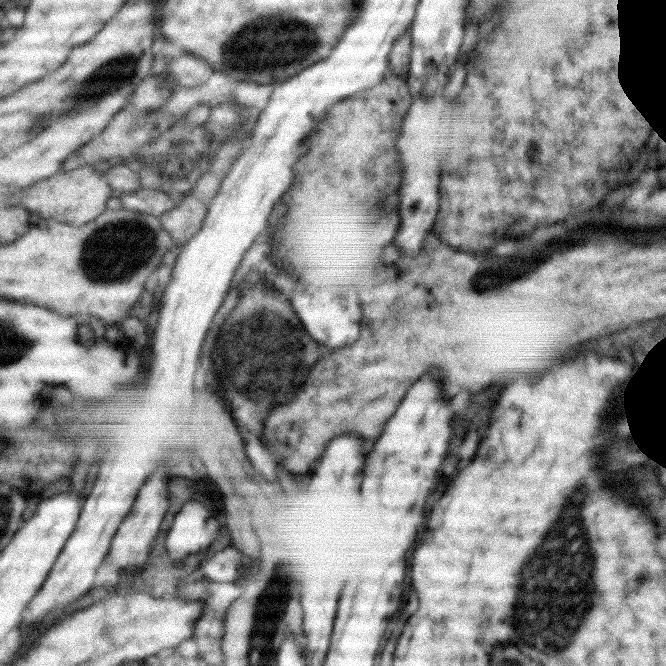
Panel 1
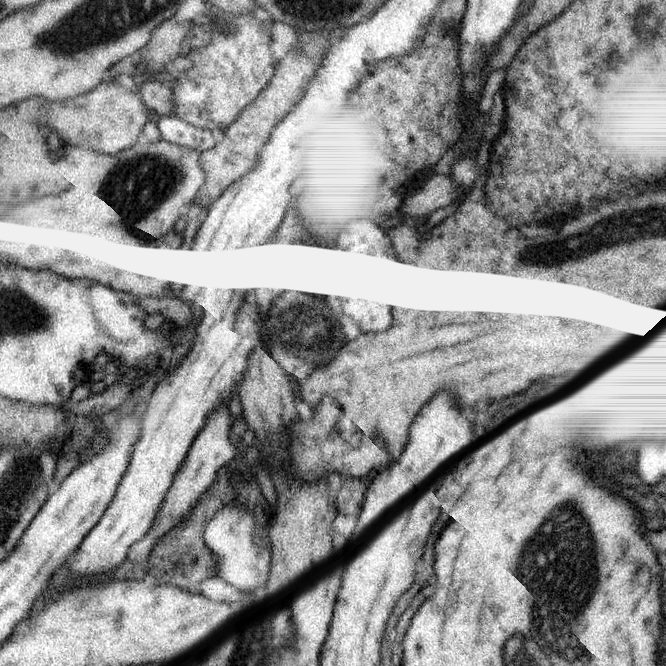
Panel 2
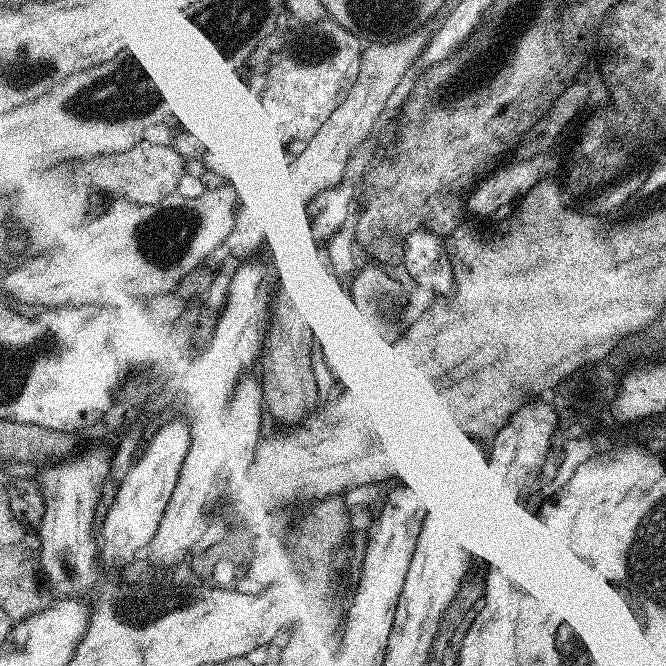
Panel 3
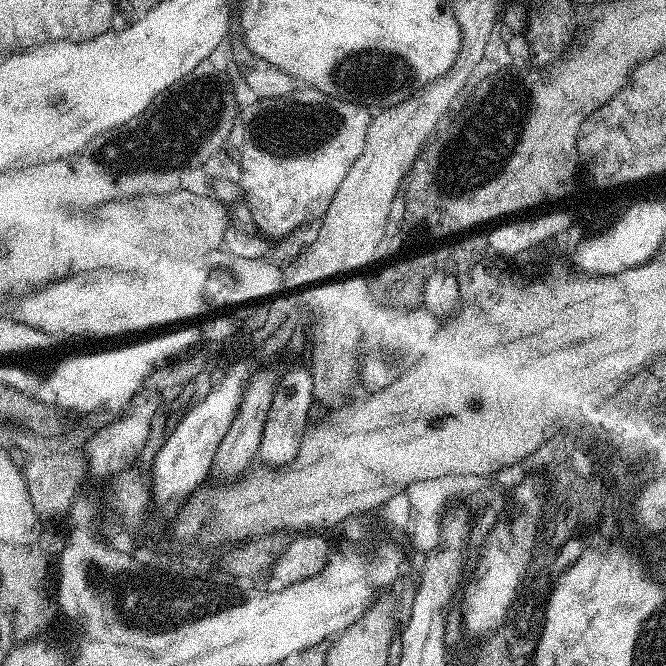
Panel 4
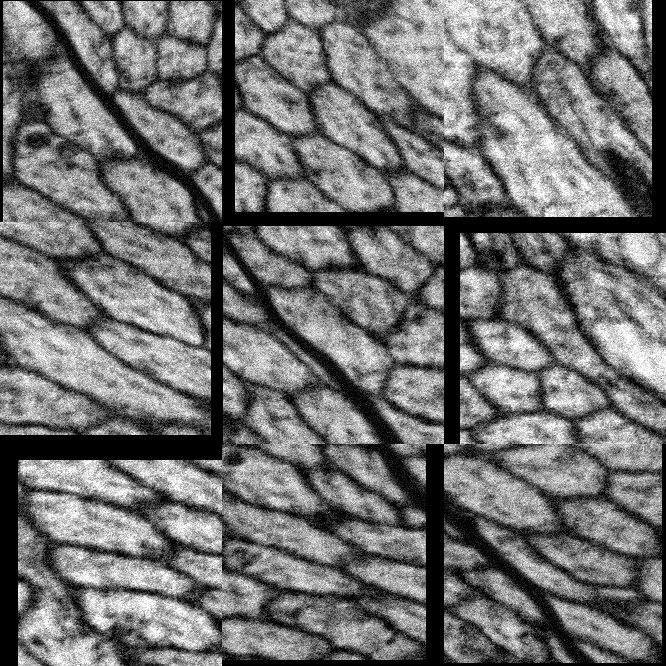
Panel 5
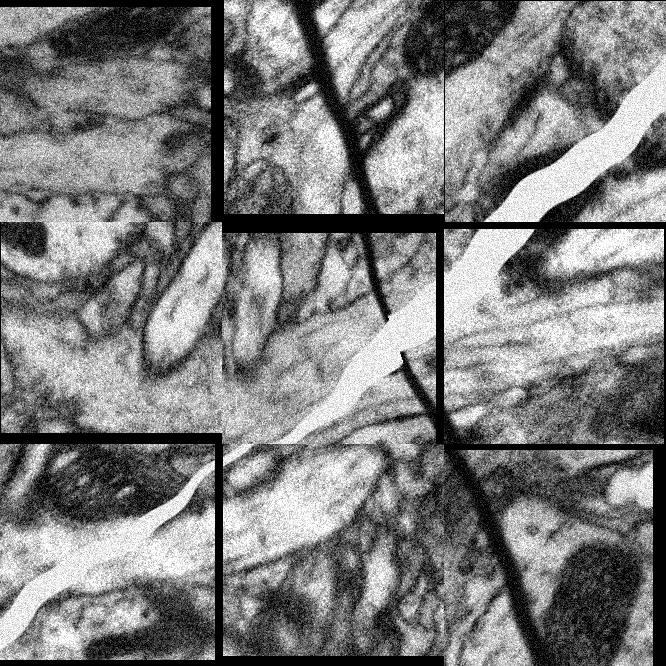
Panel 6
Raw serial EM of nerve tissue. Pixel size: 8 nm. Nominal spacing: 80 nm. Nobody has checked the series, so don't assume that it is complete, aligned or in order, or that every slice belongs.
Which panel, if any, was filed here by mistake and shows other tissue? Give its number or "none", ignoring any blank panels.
5

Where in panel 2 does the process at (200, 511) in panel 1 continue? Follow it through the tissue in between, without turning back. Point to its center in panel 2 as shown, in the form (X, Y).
(242, 564)

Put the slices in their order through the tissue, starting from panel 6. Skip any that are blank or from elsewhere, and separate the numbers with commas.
6, 4, 3, 2, 1

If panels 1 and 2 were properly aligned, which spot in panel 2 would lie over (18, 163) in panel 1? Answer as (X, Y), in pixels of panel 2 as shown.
(62, 71)

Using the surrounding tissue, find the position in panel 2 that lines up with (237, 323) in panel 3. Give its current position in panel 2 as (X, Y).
(212, 329)

